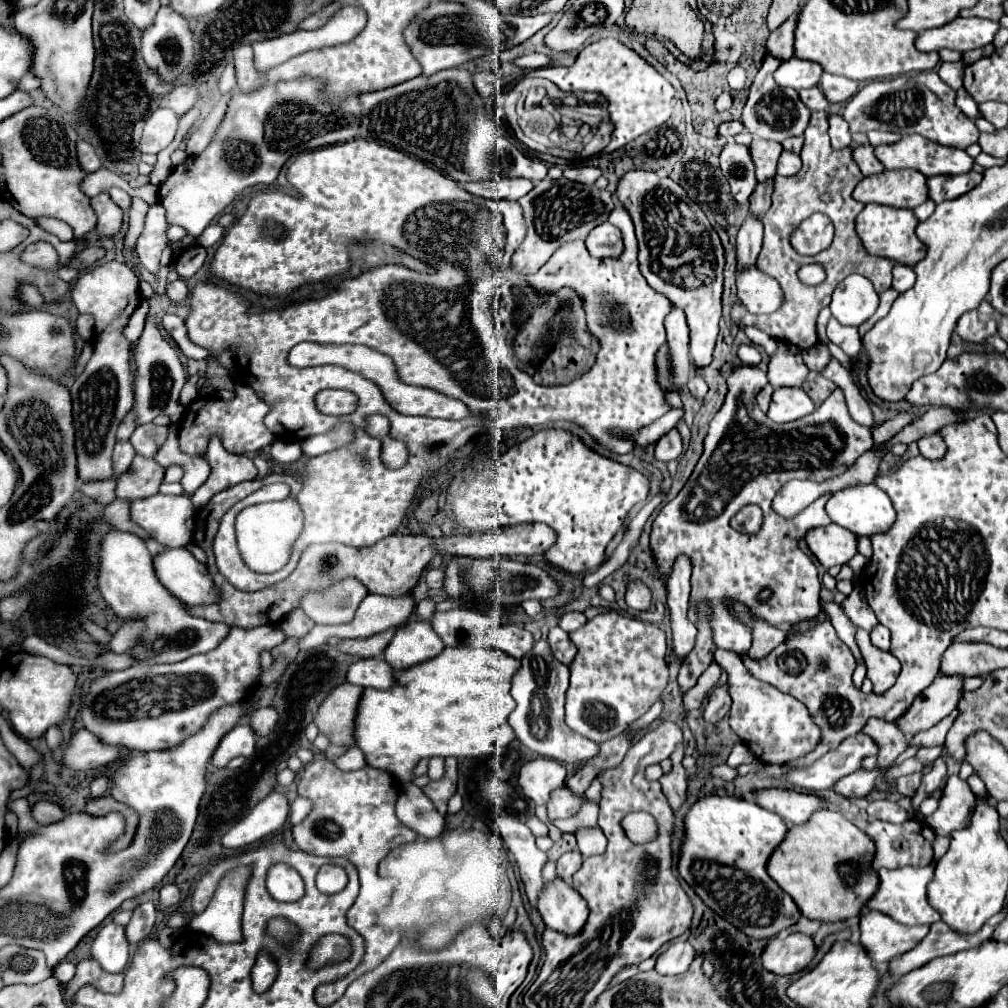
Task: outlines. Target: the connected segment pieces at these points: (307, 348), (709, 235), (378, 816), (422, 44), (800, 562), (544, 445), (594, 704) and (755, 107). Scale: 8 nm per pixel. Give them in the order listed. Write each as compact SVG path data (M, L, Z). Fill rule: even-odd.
M299 343L297 347L293 347L293 351L289 353L289 363L293 367L317 367L317 365L339 365L343 369L355 371L359 375L363 375L365 379L371 379L375 385L379 385L379 389L383 391L385 401L399 413L403 415L425 415L425 417L441 417L441 419L465 419L471 415L471 411L467 409L465 403L455 401L447 395L441 395L433 389L423 389L423 387L415 387L415 385L407 385L399 379L397 371L395 371L395 363L391 357L363 347L363 345L331 345L331 347L323 347L319 343Z
M629 171L619 187L617 187L617 199L627 207L633 223L635 223L635 233L639 239L639 269L641 275L647 279L647 283L667 295L677 307L681 307L687 313L687 323L691 327L691 357L693 363L703 367L709 365L711 353L715 347L715 339L719 333L719 319L721 319L721 293L723 293L723 267L725 267L725 257L723 257L723 245L701 211L701 207L687 197L685 189L677 185L669 177L657 177L653 171Z
M317 759L305 765L297 787L299 787L299 795L309 797L315 803L311 813L305 817L305 821L293 827L293 837L299 849L311 855L325 855L325 857L335 855L335 857L349 859L357 867L360 881L359 895L351 905L351 909L347 911L347 923L359 935L365 937L367 951L365 951L363 963L345 979L317 987L315 1001L321 1007L329 1007L345 993L347 985L351 985L357 977L365 975L367 971L383 963L385 957L399 945L401 941L399 931L387 933L383 931L383 927L375 923L377 911L387 907L391 899L391 891L395 887L395 881L383 879L377 875L377 865L379 865L379 859L387 855L387 851L391 851L397 845L411 843L411 839L417 839L417 835L409 827L399 823L395 815L399 783L387 771L379 771L371 765L365 765L363 769L343 773L329 759Z
M435 1L429 3L425 9L421 9L415 19L405 27L403 31L405 43L411 49L413 57L419 61L419 65L423 67L423 75L433 75L437 71L443 69L451 69L451 67L459 67L465 61L471 61L475 57L499 51L499 49L511 49L513 43L509 41L501 41L501 47L495 45L487 45L485 37L481 37L475 29L473 19L469 17L469 11L465 5L455 3L455 1Z
M741 365L729 375L729 379L727 379L729 391L727 391L723 407L719 409L719 413L713 417L713 421L709 425L709 433L705 437L705 451L703 451L695 471L691 473L689 481L681 489L681 493L659 511L659 515L653 521L651 535L649 535L649 539L651 539L649 549L651 549L651 555L655 559L655 565L657 565L657 571L659 571L663 583L667 583L667 579L673 571L673 563L679 555L687 555L691 559L693 573L691 573L689 613L687 613L689 621L697 623L699 607L707 605L709 607L709 619L707 621L709 621L709 629L713 633L713 643L717 647L731 649L731 651L737 651L737 653L749 651L751 629L733 615L731 603L745 605L751 611L753 617L763 619L771 625L795 625L801 619L811 619L811 617L819 615L819 611L821 611L821 605L819 605L821 583L819 583L819 577L817 577L817 567L815 567L813 559L805 551L801 551L799 541L805 539L807 531L831 523L831 519L829 519L825 510L825 505L831 494L828 493L820 497L799 515L785 519L785 517L777 515L771 507L775 493L791 479L809 479L809 481L823 483L823 481L827 481L835 475L841 475L865 451L871 449L871 429L853 421L853 417L847 411L845 397L839 391L839 387L811 415L807 415L807 417L803 417L795 423L777 425L777 423L773 423L771 419L765 417L765 413L757 407L757 401L755 401L757 393L767 383L769 383L767 373L761 371L759 367ZM749 503L755 503L763 509L763 525L753 535L739 533L729 525L731 517L741 507L745 507ZM765 587L771 589L773 595L767 603L759 605L757 593Z
M539 431L509 449L493 467L469 467L461 483L449 485L459 525L483 533L513 523L545 523L557 531L555 545L545 553L553 565L579 573L601 565L605 547L623 529L625 515L649 495L649 481L639 471L587 449L565 431Z
M607 611L595 615L585 627L571 633L571 641L577 649L587 649L591 655L581 659L577 655L569 665L571 685L567 689L565 721L579 735L603 743L645 715L667 687L665 633L653 623Z
M767 55L763 59L763 67L755 75L755 81L751 85L751 91L749 91L747 105L745 105L743 115L741 115L741 121L743 121L747 131L751 131L753 135L757 135L761 139L771 139L771 141L783 141L787 137L803 135L803 131L807 129L809 117L811 117L811 111L807 111L807 107L803 107L803 101L799 99L795 89L781 89L775 83L773 71L781 63L783 63L783 59L773 57L773 55Z

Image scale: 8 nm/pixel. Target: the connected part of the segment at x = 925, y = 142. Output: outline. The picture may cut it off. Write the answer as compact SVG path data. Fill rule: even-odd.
M907 135L901 137L901 141L891 143L891 145L877 145L875 147L875 157L883 163L885 169L915 169L919 173L923 173L925 177L931 175L951 175L951 173L967 173L973 167L973 159L957 147L947 147L947 145L939 145L933 143L925 137L919 135Z

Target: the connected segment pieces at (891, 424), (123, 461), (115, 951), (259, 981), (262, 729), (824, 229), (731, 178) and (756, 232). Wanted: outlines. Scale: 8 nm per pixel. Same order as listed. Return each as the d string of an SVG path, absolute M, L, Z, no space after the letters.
M903 411L903 413L897 413L893 419L885 421L883 425L875 427L875 429L873 429L873 441L875 441L873 449L875 449L875 451L883 449L907 423L913 421L913 417L915 417L915 411Z
M117 441L115 445L115 453L113 453L113 463L115 463L115 477L121 475L133 461L135 457L135 449L129 441Z
M115 923L103 925L93 941L91 957L99 961L99 965L107 973L123 973L129 961L129 943L125 939L125 927Z
M259 951L251 975L253 975L255 991L257 993L267 991L267 987L271 987L275 983L275 979L277 979L277 963L275 963L275 959L267 951Z
M265 707L265 709L257 709L251 717L249 717L249 725L253 727L253 731L257 735L269 735L271 731L275 731L279 721L279 715L273 707Z
M815 213L813 217L805 219L791 237L793 247L799 255L815 255L823 249L827 249L833 241L833 223L827 215Z
M729 141L721 151L721 173L731 185L731 193L737 201L747 203L749 195L753 193L757 179L755 179L755 165L749 153L749 145L739 145Z
M749 215L737 235L737 269L755 265L755 259L761 251L763 241L763 223L755 215Z

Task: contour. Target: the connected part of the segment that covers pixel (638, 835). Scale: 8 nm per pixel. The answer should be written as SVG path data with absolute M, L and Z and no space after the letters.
M629 813L623 819L623 829L633 843L647 843L657 837L657 823L647 813Z

